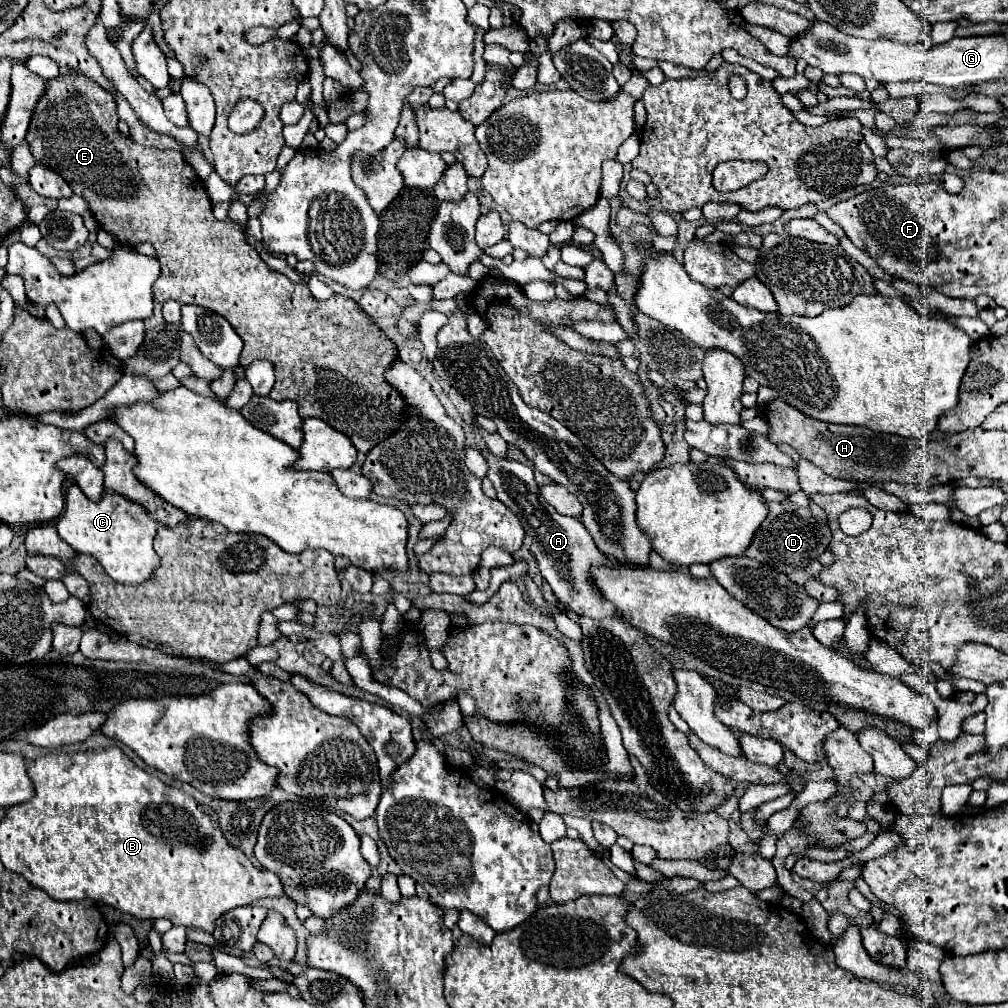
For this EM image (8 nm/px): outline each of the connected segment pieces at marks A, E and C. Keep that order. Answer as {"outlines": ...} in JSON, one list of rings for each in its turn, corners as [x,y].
{"outlines":[[[[482,450],[482,454],[486,456],[490,464],[490,470],[486,476],[492,480],[498,492],[498,500],[506,504],[520,518],[524,532],[532,536],[530,552],[536,558],[538,570],[542,578],[550,584],[554,596],[580,616],[598,618],[598,620],[620,616],[618,608],[612,602],[608,602],[604,596],[600,596],[600,590],[594,586],[594,578],[590,574],[592,566],[604,566],[604,562],[608,560],[598,550],[598,546],[594,544],[584,524],[578,518],[558,514],[548,502],[544,502],[544,498],[540,498],[538,484],[534,482],[532,470],[526,464],[496,458],[488,450]]],[[[68,72],[68,74],[58,74],[54,76],[52,80],[48,80],[48,86],[42,94],[42,98],[36,102],[36,108],[32,112],[32,120],[30,120],[30,126],[28,126],[28,134],[26,134],[26,142],[30,144],[30,150],[32,150],[32,156],[38,164],[54,170],[56,174],[60,174],[74,190],[74,194],[82,196],[88,206],[90,206],[90,212],[92,216],[96,218],[96,222],[100,224],[102,230],[106,230],[108,234],[112,234],[116,238],[116,242],[120,246],[126,246],[126,248],[134,248],[136,244],[140,242],[150,242],[156,252],[158,252],[158,260],[160,260],[160,278],[156,280],[156,284],[152,286],[154,290],[154,300],[164,304],[168,300],[176,300],[180,304],[196,304],[196,306],[202,306],[202,308],[208,308],[220,316],[224,316],[232,328],[238,332],[238,336],[244,340],[244,350],[240,354],[240,364],[242,366],[248,366],[252,364],[254,360],[268,360],[274,364],[274,374],[276,374],[276,384],[274,388],[270,390],[270,398],[274,400],[294,400],[298,404],[298,412],[300,412],[300,418],[320,418],[324,422],[328,422],[332,428],[344,432],[352,444],[356,446],[358,452],[368,452],[376,442],[382,442],[388,434],[394,434],[396,432],[396,426],[400,424],[400,418],[402,418],[402,410],[404,410],[404,400],[400,400],[400,394],[396,394],[396,390],[392,390],[388,386],[388,382],[384,382],[384,370],[386,366],[392,366],[392,362],[398,358],[398,348],[396,344],[374,324],[368,320],[368,316],[362,312],[360,304],[350,300],[350,298],[344,298],[342,294],[334,294],[332,298],[328,298],[328,302],[318,302],[306,284],[292,284],[290,278],[286,278],[284,274],[276,272],[276,270],[270,270],[266,266],[266,262],[258,256],[258,252],[254,250],[254,246],[248,244],[244,232],[240,230],[240,226],[236,222],[232,222],[230,218],[220,222],[214,218],[212,214],[212,204],[210,204],[210,198],[204,190],[204,184],[202,180],[196,176],[196,172],[192,170],[192,166],[186,164],[182,152],[178,150],[168,150],[168,148],[150,148],[150,146],[142,146],[142,144],[136,144],[130,136],[124,136],[120,134],[118,130],[118,118],[116,118],[116,102],[112,98],[112,94],[108,94],[98,82],[86,78],[82,72]]],[[[72,484],[66,492],[66,506],[56,522],[56,528],[64,542],[68,542],[76,552],[94,556],[108,572],[108,576],[112,576],[116,582],[144,582],[158,566],[158,554],[152,548],[158,524],[152,522],[152,518],[148,518],[148,514],[144,514],[140,506],[124,502],[120,494],[112,494],[110,490],[104,490],[102,498],[98,502],[92,502],[76,484]]]]}

